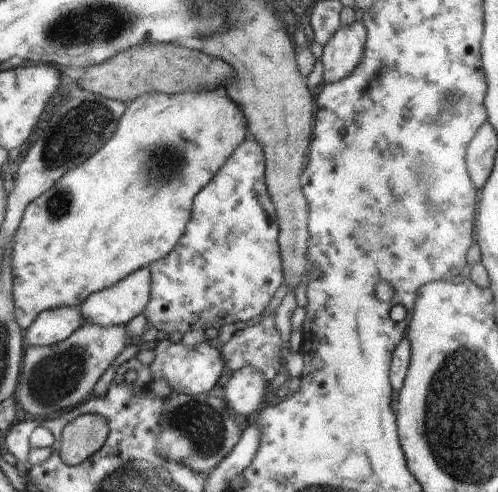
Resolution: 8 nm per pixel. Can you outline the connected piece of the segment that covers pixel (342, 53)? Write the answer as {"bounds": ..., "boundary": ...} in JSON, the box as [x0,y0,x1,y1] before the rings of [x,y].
{"bounds":[323,19,367,83],"boundary":[[[360,19],[342,25],[323,46],[323,80],[333,83],[345,78],[362,60],[367,30]]]}

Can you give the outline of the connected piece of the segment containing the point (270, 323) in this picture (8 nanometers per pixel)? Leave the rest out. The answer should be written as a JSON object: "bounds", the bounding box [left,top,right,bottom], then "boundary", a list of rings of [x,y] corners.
{"bounds":[221,312,282,382],"boundary":[[[274,312],[262,315],[250,327],[237,330],[230,341],[222,347],[221,355],[226,368],[238,370],[246,365],[251,365],[258,369],[264,378],[269,382],[273,380],[282,365],[282,346],[280,333],[275,325]]]}

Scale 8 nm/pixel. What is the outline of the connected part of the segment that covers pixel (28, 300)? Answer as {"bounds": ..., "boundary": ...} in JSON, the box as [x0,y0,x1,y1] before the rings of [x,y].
{"bounds":[11,87,246,329],"boundary":[[[220,87],[175,95],[154,92],[131,101],[112,138],[88,160],[68,170],[23,212],[11,244],[13,301],[19,327],[27,329],[45,310],[80,308],[93,292],[104,290],[131,272],[164,258],[178,244],[190,220],[197,192],[232,156],[245,139],[246,128],[241,108]]]}

